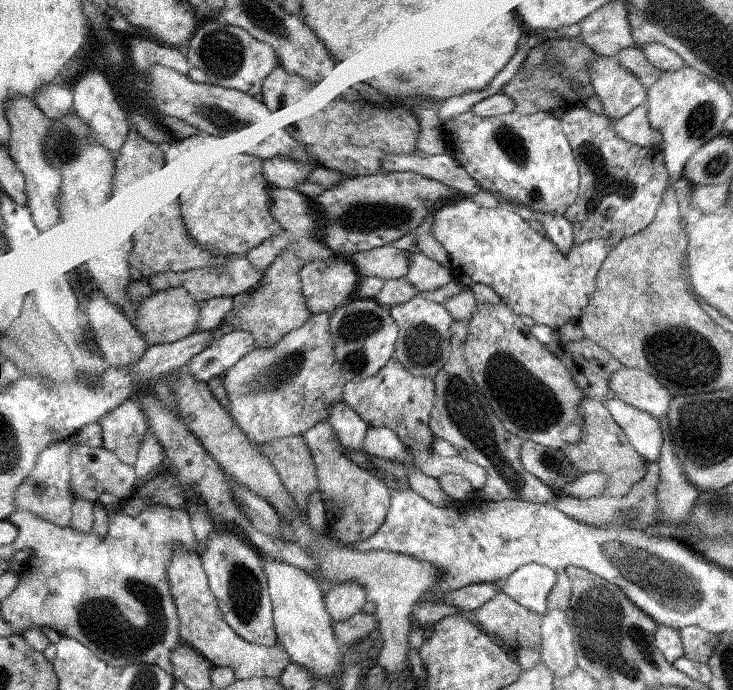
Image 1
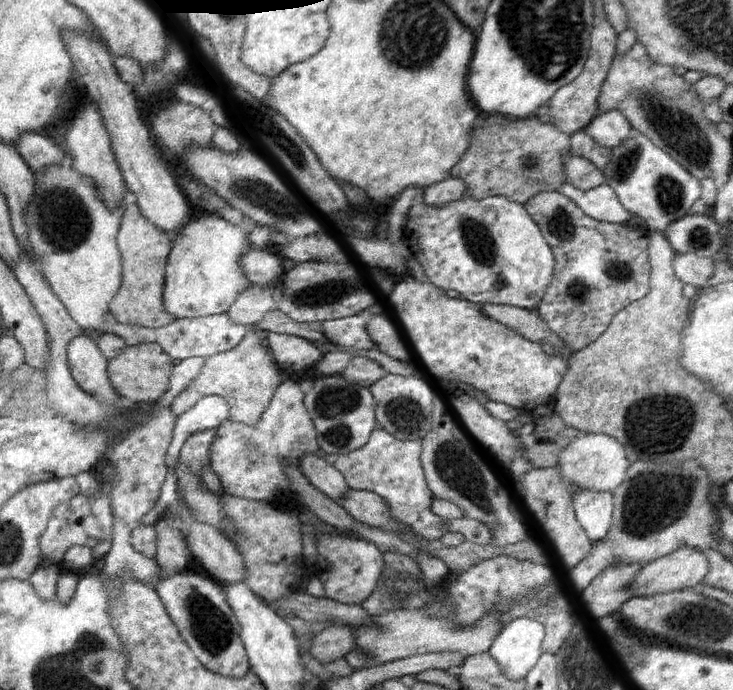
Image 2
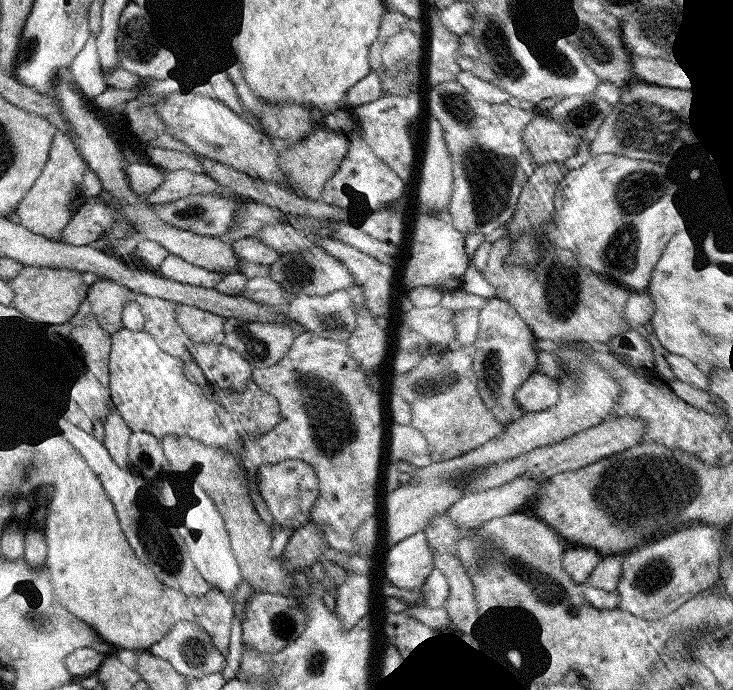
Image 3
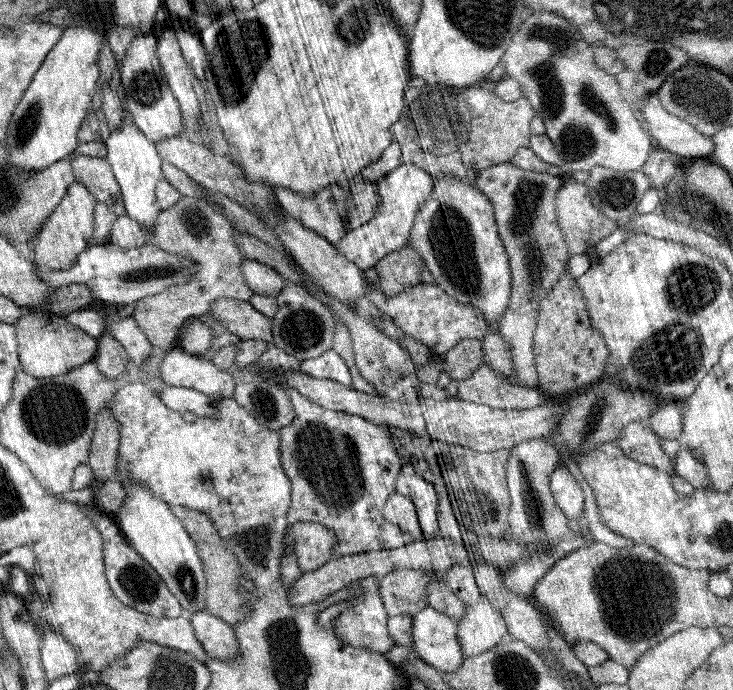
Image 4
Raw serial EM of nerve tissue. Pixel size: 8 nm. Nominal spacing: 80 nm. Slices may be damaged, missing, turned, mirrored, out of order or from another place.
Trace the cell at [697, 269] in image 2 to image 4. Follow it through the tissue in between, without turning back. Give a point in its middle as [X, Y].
[583, 226]

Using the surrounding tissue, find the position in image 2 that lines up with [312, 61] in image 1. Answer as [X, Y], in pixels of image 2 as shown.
[305, 158]

